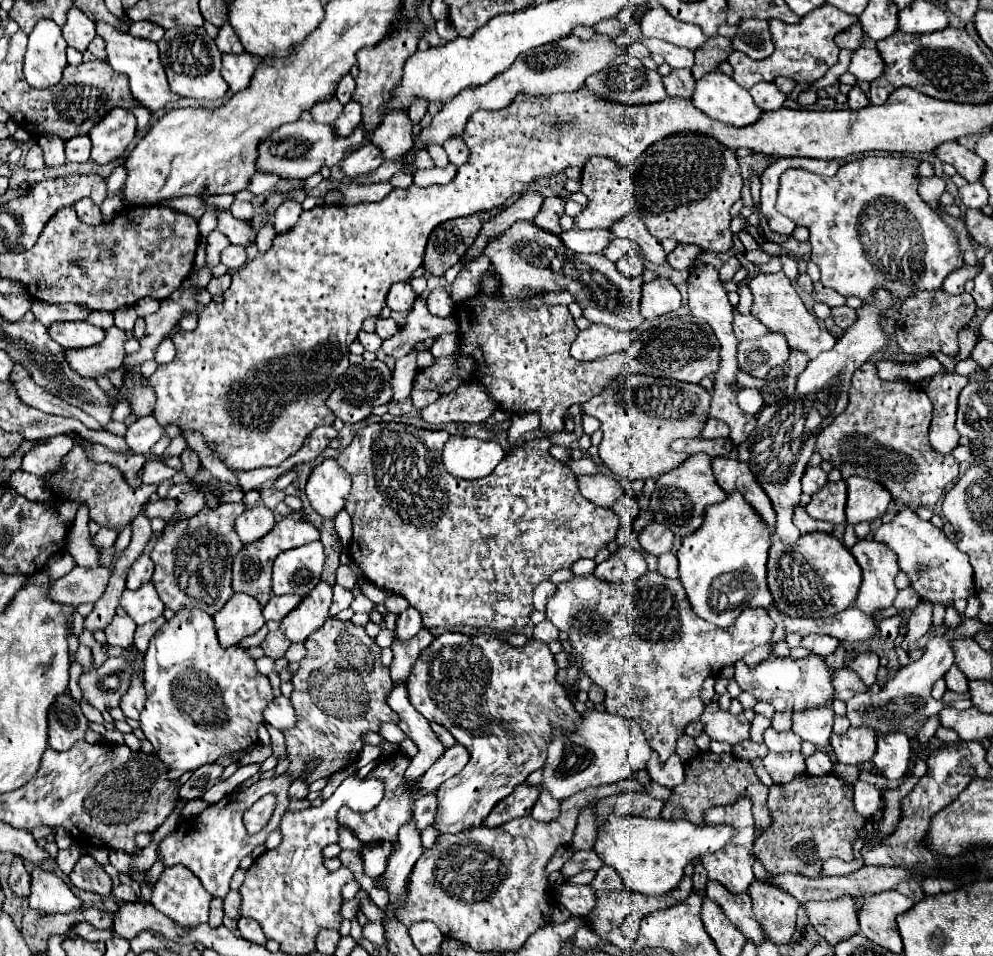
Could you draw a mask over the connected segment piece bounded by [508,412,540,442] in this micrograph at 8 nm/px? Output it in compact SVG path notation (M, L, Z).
M514 414L512 416L512 428L508 432L508 438L510 442L516 442L524 432L530 432L534 428L538 428L540 420L538 420L538 414Z

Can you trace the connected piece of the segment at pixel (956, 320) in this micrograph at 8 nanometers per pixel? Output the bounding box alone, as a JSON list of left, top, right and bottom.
[896,290,976,356]

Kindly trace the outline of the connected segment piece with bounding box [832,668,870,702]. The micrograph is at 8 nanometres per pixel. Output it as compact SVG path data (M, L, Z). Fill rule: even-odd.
M840 668L836 670L834 674L834 688L836 688L836 698L838 700L850 700L854 694L860 694L860 692L866 692L870 690L862 680L860 676L856 676L856 672L852 672L850 668Z

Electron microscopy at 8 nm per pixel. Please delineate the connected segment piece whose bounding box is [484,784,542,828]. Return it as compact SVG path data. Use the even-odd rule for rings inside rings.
M520 784L510 796L506 796L504 800L500 800L500 804L496 804L496 808L492 808L492 812L488 814L488 818L484 820L484 826L496 828L496 826L502 826L502 824L510 822L512 818L528 816L530 810L532 810L532 806L536 804L540 792L542 790L538 786Z

